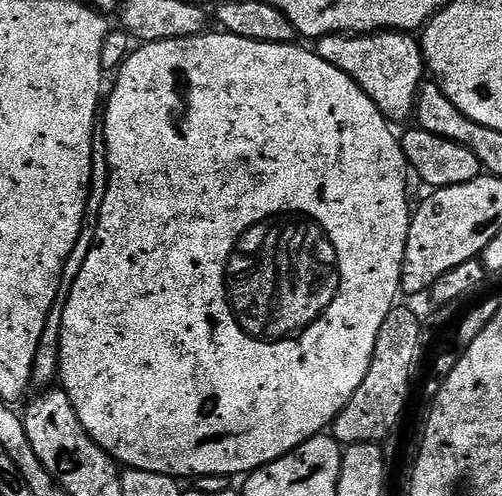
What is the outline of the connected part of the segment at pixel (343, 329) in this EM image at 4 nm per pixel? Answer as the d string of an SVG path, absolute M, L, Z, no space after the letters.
M207 31L198 37L188 39L168 39L160 43L147 41L139 44L130 56L122 63L116 73L116 87L110 97L104 101L104 126L107 143L107 161L110 168L110 182L107 183L107 194L100 210L99 226L96 230L95 245L76 276L64 307L63 325L60 327L60 345L58 359L58 377L60 387L72 399L72 407L76 407L76 415L80 423L84 423L84 431L101 447L108 456L113 457L119 466L126 469L160 472L175 479L193 479L208 475L224 475L233 478L234 473L249 475L254 470L288 455L296 447L300 447L308 439L319 436L329 430L335 419L344 411L344 407L356 395L356 387L364 383L364 375L368 375L368 367L372 363L372 355L376 351L376 335L380 335L380 326L388 319L388 311L396 308L397 297L402 293L402 268L404 267L404 247L408 247L408 231L412 216L412 204L406 194L406 173L408 166L402 150L399 134L393 133L391 122L364 95L364 91L340 67L332 67L332 63L324 63L320 55L313 49L301 49L298 43L281 45L280 43L264 43L252 39L240 39L225 31Z

